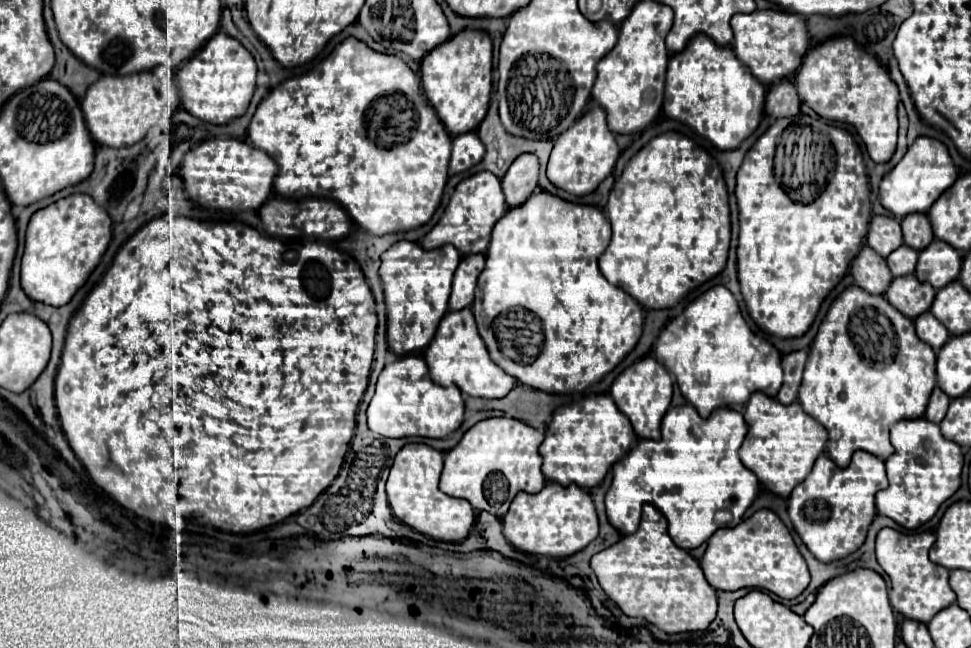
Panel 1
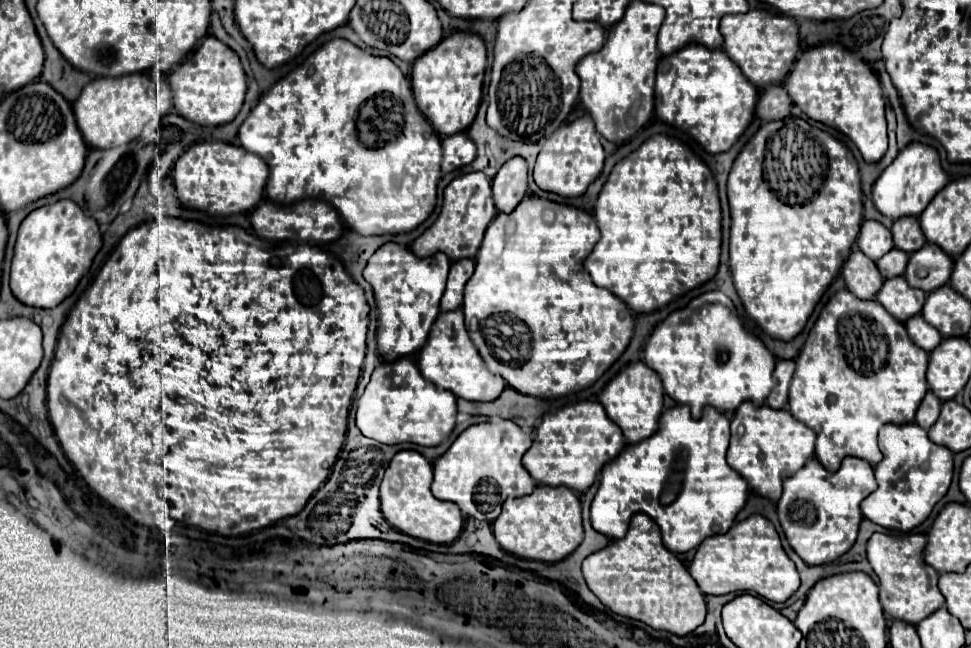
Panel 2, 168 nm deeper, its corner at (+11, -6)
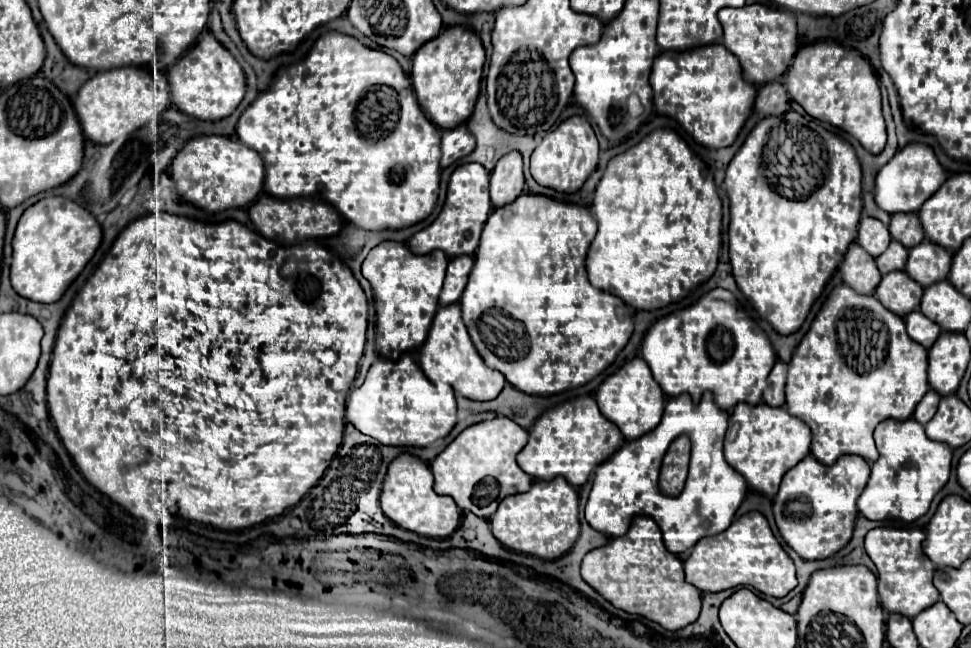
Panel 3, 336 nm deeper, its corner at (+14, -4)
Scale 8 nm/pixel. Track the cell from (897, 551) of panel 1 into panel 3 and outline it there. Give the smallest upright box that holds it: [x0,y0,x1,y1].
[865,528,939,618]

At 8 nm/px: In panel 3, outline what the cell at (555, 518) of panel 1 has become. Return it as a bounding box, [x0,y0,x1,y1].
[491,478,579,560]

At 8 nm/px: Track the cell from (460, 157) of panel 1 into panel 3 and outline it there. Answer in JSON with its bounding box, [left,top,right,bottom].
[441,124,475,168]

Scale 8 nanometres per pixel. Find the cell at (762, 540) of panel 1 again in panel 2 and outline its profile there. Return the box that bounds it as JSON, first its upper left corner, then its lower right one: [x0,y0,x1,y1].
[688,514,800,602]

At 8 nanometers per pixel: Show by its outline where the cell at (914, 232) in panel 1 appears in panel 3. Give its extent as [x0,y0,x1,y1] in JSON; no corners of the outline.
[889,212,925,248]

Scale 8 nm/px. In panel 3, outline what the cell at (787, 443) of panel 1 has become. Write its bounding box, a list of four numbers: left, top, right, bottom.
[724,402,811,498]

